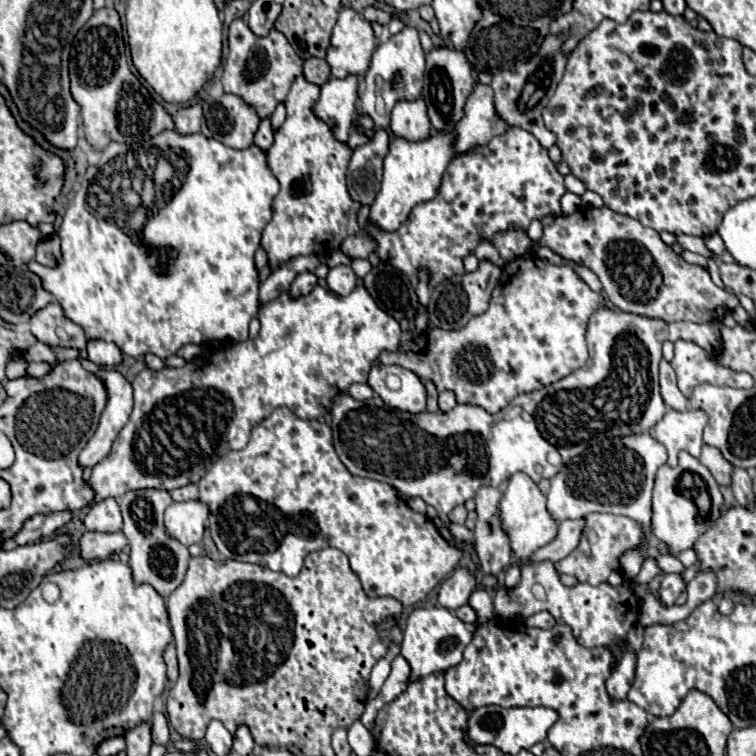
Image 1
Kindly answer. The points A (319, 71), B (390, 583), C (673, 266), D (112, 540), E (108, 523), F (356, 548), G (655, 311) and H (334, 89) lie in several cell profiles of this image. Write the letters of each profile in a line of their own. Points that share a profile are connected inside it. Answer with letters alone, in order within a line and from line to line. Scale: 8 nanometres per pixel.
A
B F
C G
D
E
H

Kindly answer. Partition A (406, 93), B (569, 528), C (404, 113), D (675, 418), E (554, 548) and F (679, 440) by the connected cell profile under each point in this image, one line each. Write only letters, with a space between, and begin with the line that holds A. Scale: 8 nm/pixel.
A
B E
C
D F

